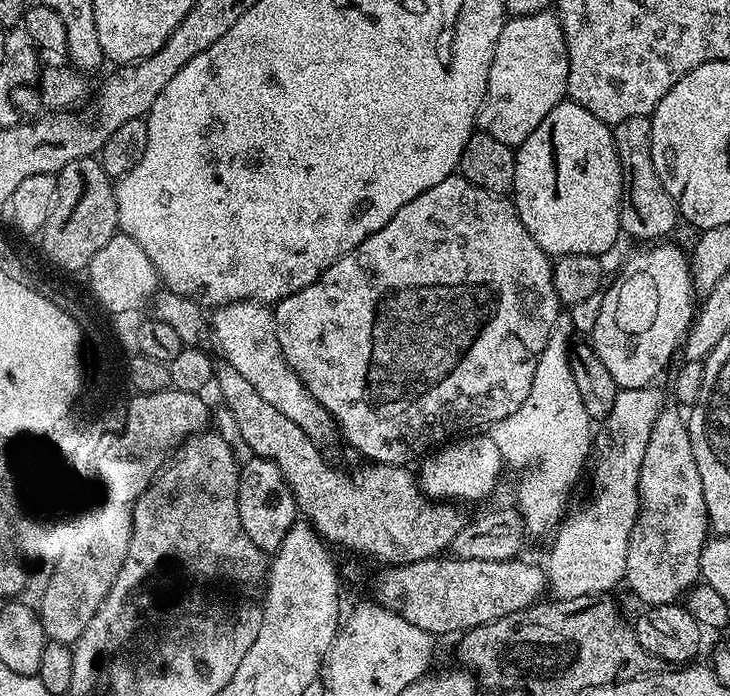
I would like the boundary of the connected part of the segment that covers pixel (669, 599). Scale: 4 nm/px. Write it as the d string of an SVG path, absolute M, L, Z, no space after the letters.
M672 408L661 409L651 430L650 442L647 443L639 471L639 500L639 517L631 531L630 542L627 543L624 582L645 605L673 603L687 593L701 577L701 552L709 539L710 525L701 475L698 473L697 463L694 462L688 424L685 417Z

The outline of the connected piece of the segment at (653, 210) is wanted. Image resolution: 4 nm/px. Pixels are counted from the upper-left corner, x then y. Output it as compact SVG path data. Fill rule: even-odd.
M628 116L615 125L612 137L618 150L621 168L626 170L624 197L620 199L620 227L640 242L656 242L678 224L676 203L666 194L652 165L652 122L646 116Z

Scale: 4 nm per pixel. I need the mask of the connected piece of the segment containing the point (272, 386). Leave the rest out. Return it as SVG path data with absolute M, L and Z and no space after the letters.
M239 300L233 304L221 304L219 308L211 313L210 323L214 333L215 347L220 347L223 359L274 410L282 410L290 422L295 422L297 426L302 426L311 440L324 446L334 436L334 421L332 415L313 398L303 382L298 378L298 374L286 362L282 354L282 346L278 346L278 334L276 333L276 318L273 309L269 305L261 304L258 300Z

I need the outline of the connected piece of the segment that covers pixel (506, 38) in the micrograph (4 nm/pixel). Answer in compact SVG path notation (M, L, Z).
M555 11L539 12L529 16L514 16L504 21L502 34L498 34L494 46L494 62L490 66L488 75L488 93L484 95L484 104L480 107L478 117L479 131L498 138L498 142L506 142L519 146L538 130L538 122L554 110L566 99L568 94L568 51L562 34L560 18Z

